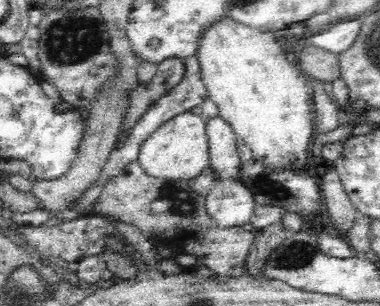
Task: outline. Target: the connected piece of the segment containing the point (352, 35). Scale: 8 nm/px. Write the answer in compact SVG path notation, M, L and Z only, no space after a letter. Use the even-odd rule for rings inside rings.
M355 17L351 21L333 21L331 27L319 31L319 33L313 33L313 35L307 35L309 37L309 45L315 45L315 47L321 47L321 49L327 49L327 51L333 51L333 53L341 53L345 51L347 47L351 47L351 43L357 39L357 35L361 33L361 19Z

